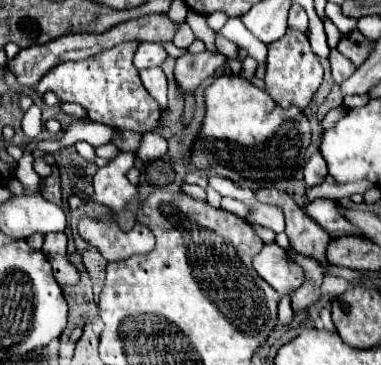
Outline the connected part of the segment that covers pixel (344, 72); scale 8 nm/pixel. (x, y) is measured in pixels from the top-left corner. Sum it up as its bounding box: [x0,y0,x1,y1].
[329,51,355,85]

